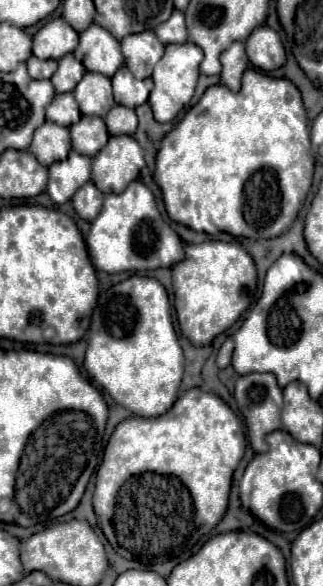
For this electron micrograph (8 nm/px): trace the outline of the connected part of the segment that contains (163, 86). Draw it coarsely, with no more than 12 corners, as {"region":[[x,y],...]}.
{"region":[[166,46],[150,92],[158,122],[192,100],[204,52]]}

